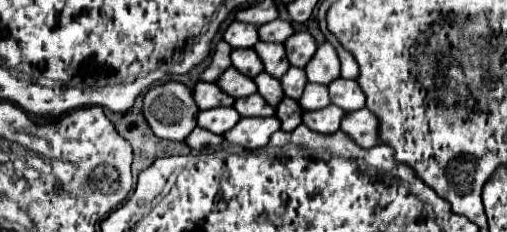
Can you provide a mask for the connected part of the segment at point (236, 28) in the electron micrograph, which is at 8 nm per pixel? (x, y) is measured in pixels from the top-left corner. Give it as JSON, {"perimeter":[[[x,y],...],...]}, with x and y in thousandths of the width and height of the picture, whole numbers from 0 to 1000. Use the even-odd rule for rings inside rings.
{"perimeter":[[[460,91],[440,168],[460,203],[499,203],[503,185],[511,185],[511,142],[507,142],[507,108],[491,108],[491,99],[475,99],[475,91]]]}

